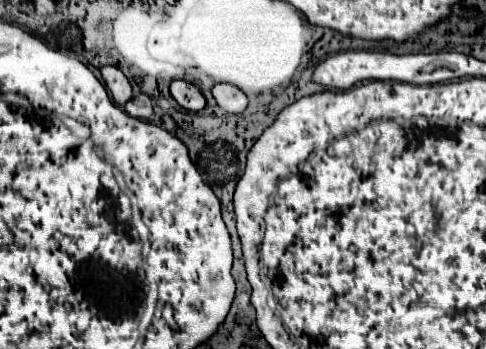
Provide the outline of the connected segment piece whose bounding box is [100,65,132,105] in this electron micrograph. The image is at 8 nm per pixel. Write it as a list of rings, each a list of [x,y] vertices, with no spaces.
[[[112,65],[102,67],[100,73],[102,73],[102,79],[104,79],[106,87],[110,89],[114,101],[118,105],[124,105],[132,97],[132,87],[130,87],[128,79],[124,77],[124,73],[118,67],[112,67]]]

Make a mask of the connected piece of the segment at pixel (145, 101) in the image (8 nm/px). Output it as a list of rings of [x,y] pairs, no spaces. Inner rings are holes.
[[[140,93],[136,97],[132,97],[126,105],[124,105],[126,113],[132,115],[132,117],[138,117],[138,119],[150,119],[152,115],[152,103],[150,103],[150,97]]]

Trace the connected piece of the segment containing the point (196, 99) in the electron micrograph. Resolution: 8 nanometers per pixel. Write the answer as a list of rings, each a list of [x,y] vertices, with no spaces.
[[[172,81],[170,83],[170,95],[174,97],[174,101],[180,107],[184,107],[188,111],[200,111],[206,105],[200,89],[192,83],[186,83],[186,81]]]

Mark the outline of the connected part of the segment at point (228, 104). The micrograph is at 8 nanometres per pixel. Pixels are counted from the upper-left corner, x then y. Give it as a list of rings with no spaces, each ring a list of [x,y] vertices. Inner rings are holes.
[[[220,83],[220,85],[214,85],[212,87],[212,95],[216,99],[216,103],[226,111],[226,113],[236,113],[240,115],[246,105],[248,105],[248,99],[246,95],[236,89],[234,85],[228,85],[228,83]]]

